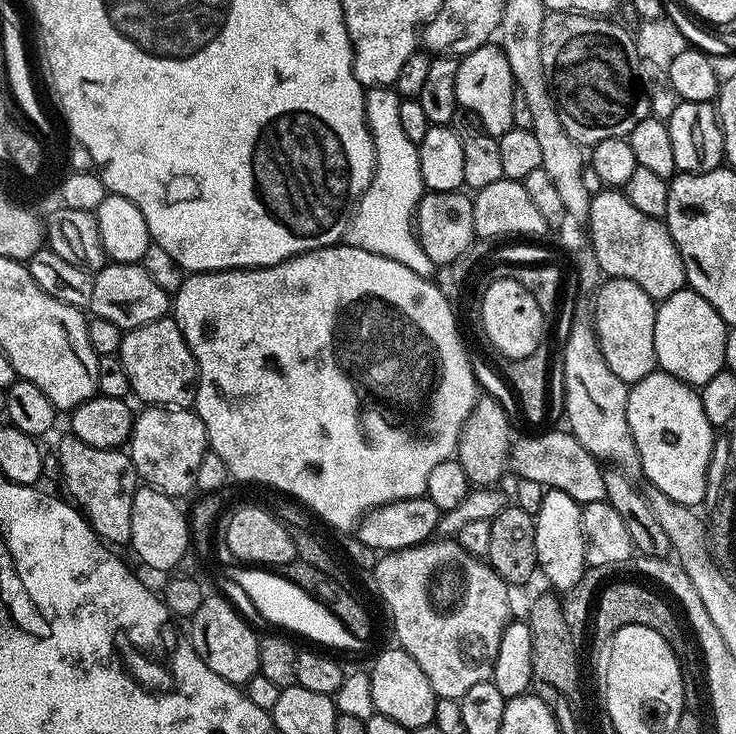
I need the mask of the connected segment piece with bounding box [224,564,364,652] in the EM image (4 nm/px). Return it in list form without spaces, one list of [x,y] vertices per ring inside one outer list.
[[[233,565],[225,570],[225,576],[244,592],[257,612],[266,621],[300,634],[316,643],[313,645],[328,650],[339,652],[338,650],[358,650],[363,648],[364,642],[354,637],[354,634],[350,633],[350,630],[346,629],[346,626],[339,622],[338,618],[330,613],[330,610],[327,610],[310,594],[306,594],[304,590],[299,589],[298,586],[278,572],[258,566]]]

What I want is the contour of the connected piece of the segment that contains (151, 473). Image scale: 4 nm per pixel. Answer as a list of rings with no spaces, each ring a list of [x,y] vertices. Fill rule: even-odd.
[[[148,406],[145,412],[137,411],[132,421],[132,435],[126,445],[132,457],[132,464],[136,468],[137,477],[147,487],[157,488],[162,494],[170,497],[186,495],[196,488],[196,475],[202,458],[209,452],[206,426],[202,426],[202,418],[198,418],[195,411],[187,408],[171,406]]]

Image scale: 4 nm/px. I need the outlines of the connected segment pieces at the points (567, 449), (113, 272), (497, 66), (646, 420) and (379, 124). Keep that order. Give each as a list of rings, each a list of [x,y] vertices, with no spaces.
[[[571,431],[544,432],[541,436],[528,436],[524,441],[515,445],[510,457],[510,468],[521,480],[530,480],[543,484],[545,489],[557,488],[570,498],[574,498],[581,506],[590,502],[605,499],[607,486],[603,477],[605,469],[601,461],[578,442]]]
[[[108,262],[92,276],[90,312],[92,316],[106,318],[106,322],[114,322],[114,326],[118,326],[121,330],[146,326],[169,315],[170,294],[154,282],[141,263]]]
[[[495,43],[483,44],[460,60],[456,79],[456,103],[465,113],[475,116],[489,134],[499,138],[513,128],[512,119],[517,102],[518,93],[510,74],[510,62],[506,62],[504,51]]]
[[[654,371],[629,387],[628,421],[636,443],[638,468],[644,471],[645,478],[652,483],[651,487],[679,504],[700,506],[704,495],[709,495],[710,492],[706,482],[706,470],[712,453],[714,429],[706,418],[706,410],[702,410],[699,391],[690,384],[683,384],[669,372]]]
[[[392,86],[365,91],[366,118],[376,151],[376,173],[356,205],[346,240],[362,250],[370,250],[370,254],[382,254],[382,258],[402,262],[402,266],[406,266],[406,270],[414,270],[414,274],[432,278],[438,265],[430,259],[426,250],[422,250],[414,227],[416,207],[420,205],[420,198],[426,189],[422,166],[418,162],[418,145],[406,138],[402,121],[398,118],[401,99]]]

